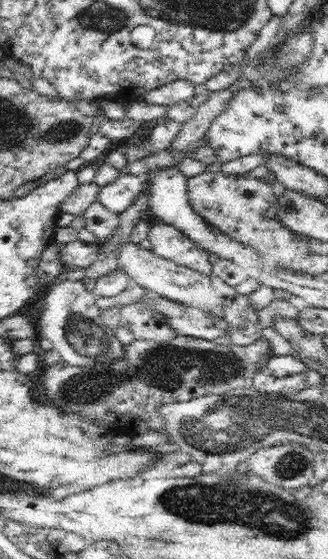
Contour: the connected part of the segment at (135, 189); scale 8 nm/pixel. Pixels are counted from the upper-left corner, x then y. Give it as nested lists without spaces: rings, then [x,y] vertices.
[[[122,174],[114,183],[101,188],[99,201],[108,211],[116,215],[123,214],[145,190],[142,177],[134,174]]]

